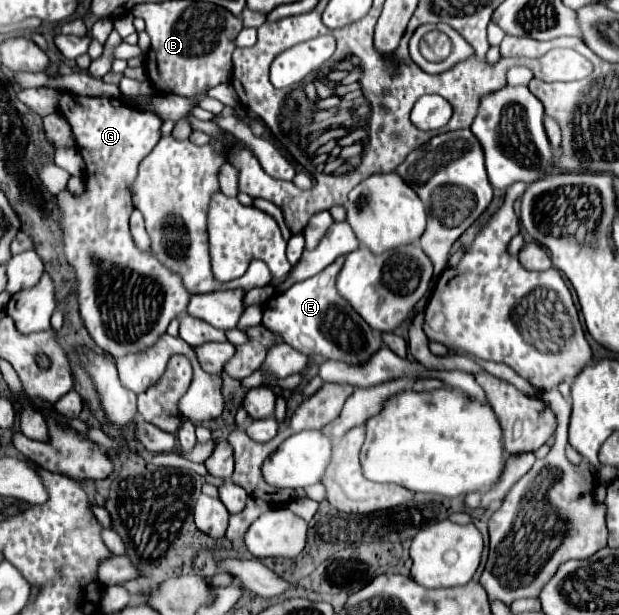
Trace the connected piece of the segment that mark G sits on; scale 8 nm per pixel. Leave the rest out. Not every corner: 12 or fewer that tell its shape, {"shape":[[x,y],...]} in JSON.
{"shape":[[59,91],[87,189],[57,195],[91,339],[153,345],[191,299],[129,233],[161,119]]}

